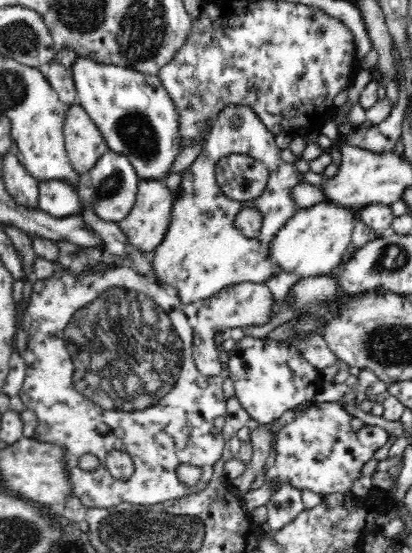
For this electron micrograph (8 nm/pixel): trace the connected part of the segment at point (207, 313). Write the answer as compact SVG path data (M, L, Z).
M243 282L222 288L215 296L208 297L197 309L197 324L192 327L191 354L197 370L205 376L213 376L223 372L223 359L216 353L217 342L231 328L265 324L272 316L272 300L275 299L263 283Z

